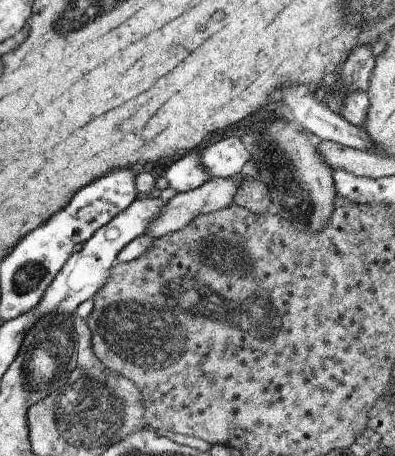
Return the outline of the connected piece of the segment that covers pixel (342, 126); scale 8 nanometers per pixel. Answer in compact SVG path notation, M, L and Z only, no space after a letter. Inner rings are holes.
M287 85L277 91L279 101L291 107L294 121L305 131L320 140L329 140L359 151L373 151L369 135L360 127L351 125L337 113L333 113L325 103L317 101L314 93L297 93L297 85Z

